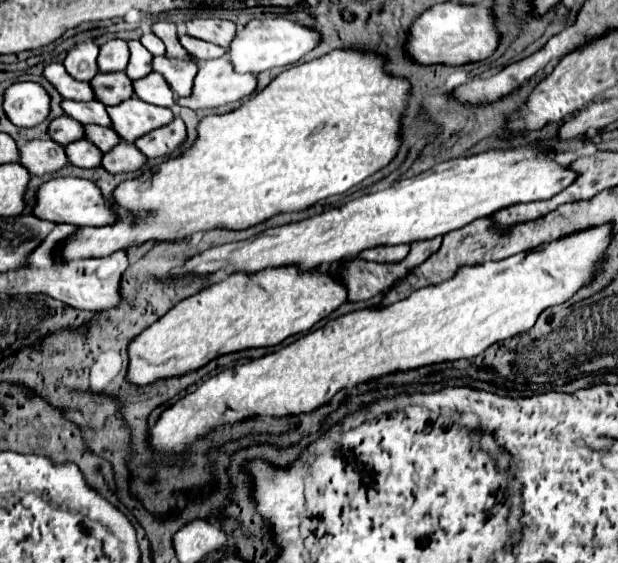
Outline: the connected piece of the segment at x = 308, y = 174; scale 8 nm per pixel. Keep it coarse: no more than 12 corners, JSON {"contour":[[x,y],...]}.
{"contour":[[380,54],[292,66],[112,192],[60,260],[246,230],[398,152]]}

